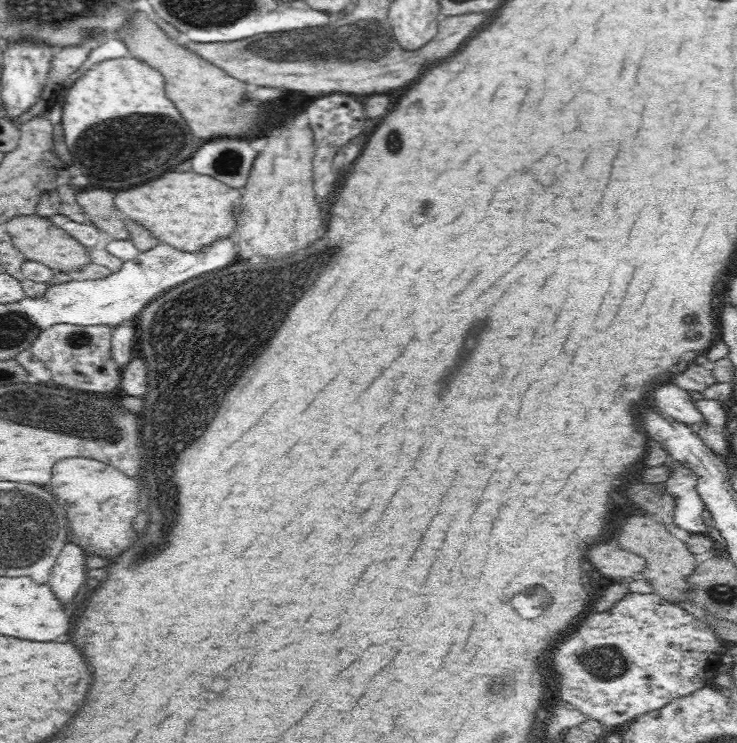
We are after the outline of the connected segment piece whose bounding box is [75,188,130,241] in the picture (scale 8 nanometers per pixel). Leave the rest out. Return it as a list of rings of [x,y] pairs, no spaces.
[[[86,188],[78,192],[75,198],[86,217],[98,230],[108,233],[115,240],[129,241],[130,234],[124,227],[124,217],[116,210],[112,192]]]

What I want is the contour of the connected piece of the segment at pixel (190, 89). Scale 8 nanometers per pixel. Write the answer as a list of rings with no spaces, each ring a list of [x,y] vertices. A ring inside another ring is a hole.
[[[136,9],[127,19],[124,28],[118,30],[119,40],[128,48],[128,55],[138,59],[154,70],[162,72],[166,84],[166,96],[182,112],[188,128],[196,138],[210,141],[218,138],[240,138],[250,140],[264,136],[264,128],[270,120],[268,114],[287,112],[280,106],[280,100],[272,100],[272,108],[264,102],[248,100],[248,85],[203,58],[192,54],[154,22],[144,11]],[[130,27],[132,30],[127,30]]]

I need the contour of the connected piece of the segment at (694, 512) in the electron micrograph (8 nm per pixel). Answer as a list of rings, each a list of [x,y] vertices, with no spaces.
[[[678,463],[673,468],[673,476],[666,485],[668,491],[676,497],[677,505],[673,512],[673,522],[676,526],[688,530],[692,534],[707,532],[702,518],[705,504],[695,491],[695,476],[687,468]]]

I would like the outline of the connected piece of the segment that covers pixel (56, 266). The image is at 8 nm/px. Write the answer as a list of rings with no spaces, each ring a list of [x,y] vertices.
[[[16,216],[6,224],[5,230],[10,236],[13,246],[23,255],[25,260],[34,260],[45,264],[55,272],[67,272],[77,275],[77,270],[91,263],[88,247],[82,245],[78,240],[69,236],[61,228],[54,226],[48,218],[38,216]]]

